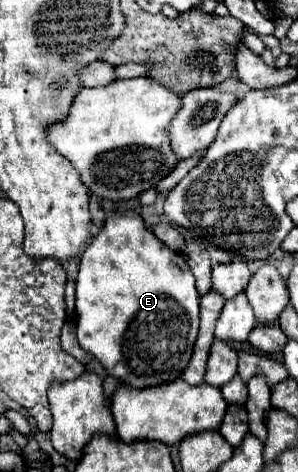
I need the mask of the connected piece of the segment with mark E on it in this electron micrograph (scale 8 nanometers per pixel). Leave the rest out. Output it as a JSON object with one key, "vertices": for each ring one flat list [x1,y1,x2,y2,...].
{"vertices":[[137,211,107,213,105,225,85,247,75,281,77,341,103,363,107,375,123,379,123,383,137,389,181,377,181,371,191,359,199,331,199,293,185,255,165,247]]}

